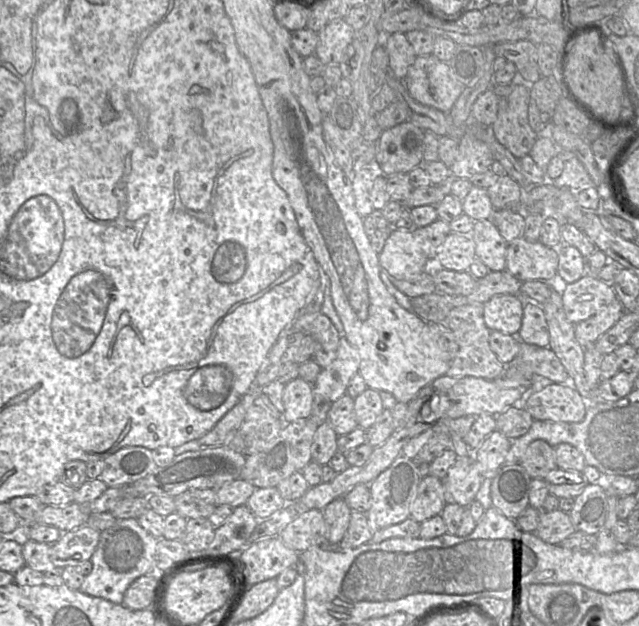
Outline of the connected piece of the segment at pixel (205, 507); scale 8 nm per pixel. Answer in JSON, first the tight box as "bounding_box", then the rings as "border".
{"bounding_box":[175,489,216,519],"border":[[[196,489],[175,497],[175,512],[186,519],[208,518],[216,508],[214,489]]]}

